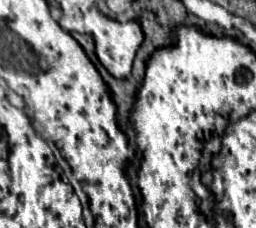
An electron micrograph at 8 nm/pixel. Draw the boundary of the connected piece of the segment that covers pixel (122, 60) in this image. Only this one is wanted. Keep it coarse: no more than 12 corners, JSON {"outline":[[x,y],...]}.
{"outline":[[137,20],[100,33],[100,63],[126,79],[144,34]]}

